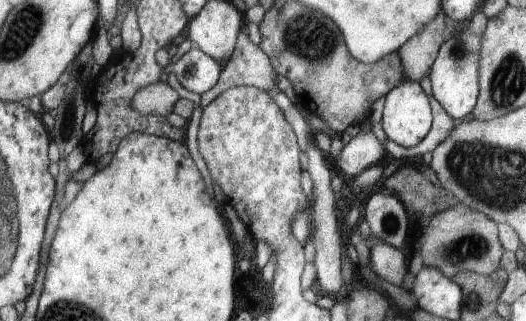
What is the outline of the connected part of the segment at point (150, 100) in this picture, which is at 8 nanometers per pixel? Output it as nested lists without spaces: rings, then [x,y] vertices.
[[[159,81],[137,91],[132,107],[142,115],[167,117],[180,99],[179,94],[169,83]]]

